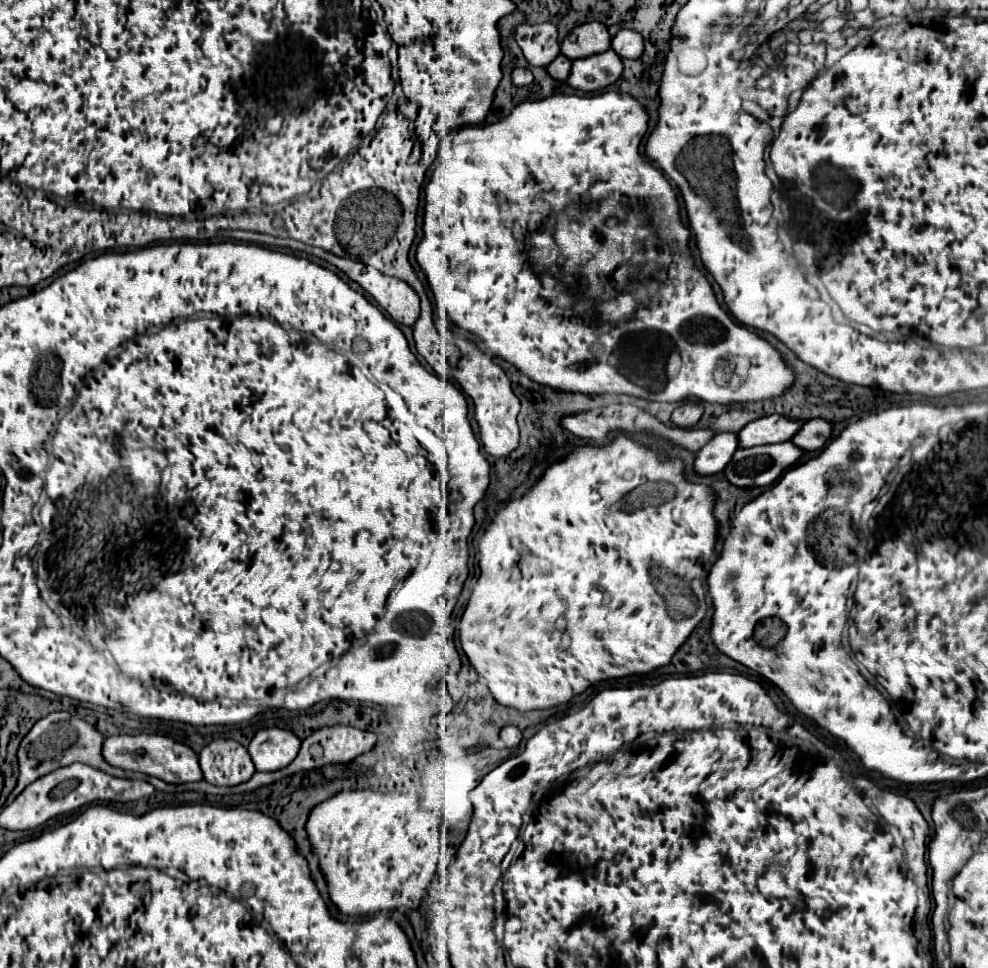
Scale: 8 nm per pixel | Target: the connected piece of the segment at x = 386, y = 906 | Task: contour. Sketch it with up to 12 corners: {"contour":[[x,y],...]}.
{"contour":[[341,790],[305,830],[347,916],[419,908],[441,818]]}

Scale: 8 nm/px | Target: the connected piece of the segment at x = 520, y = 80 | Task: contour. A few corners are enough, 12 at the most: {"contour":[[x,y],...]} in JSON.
{"contour":[[527,68],[513,70],[515,86],[529,86],[533,74]]}

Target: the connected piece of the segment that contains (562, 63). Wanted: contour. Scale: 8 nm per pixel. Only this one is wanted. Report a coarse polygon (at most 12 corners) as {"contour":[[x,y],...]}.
{"contour":[[561,54],[547,66],[549,76],[567,80],[571,62]]}

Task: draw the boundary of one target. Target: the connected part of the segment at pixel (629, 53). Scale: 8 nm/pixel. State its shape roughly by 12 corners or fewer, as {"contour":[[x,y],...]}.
{"contour":[[619,30],[611,48],[619,58],[639,58],[643,38],[633,30]]}

